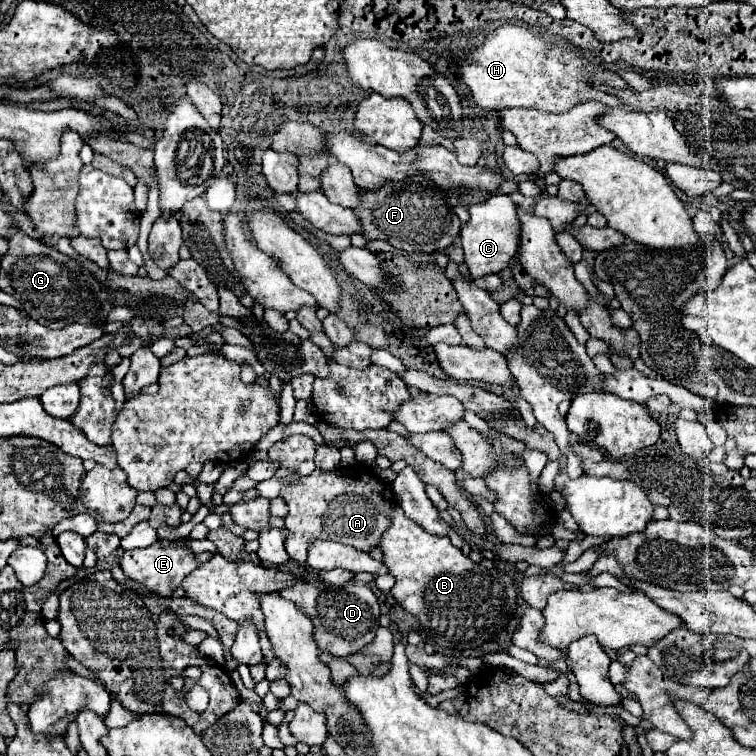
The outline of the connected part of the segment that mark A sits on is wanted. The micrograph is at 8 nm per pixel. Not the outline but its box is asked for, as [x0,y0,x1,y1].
[281,467,397,562]

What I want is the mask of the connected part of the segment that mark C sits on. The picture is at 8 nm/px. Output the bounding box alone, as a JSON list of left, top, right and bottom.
[461,196,521,278]

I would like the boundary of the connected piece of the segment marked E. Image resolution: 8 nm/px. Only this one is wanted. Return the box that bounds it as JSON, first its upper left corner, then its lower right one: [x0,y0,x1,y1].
[119,540,201,598]

